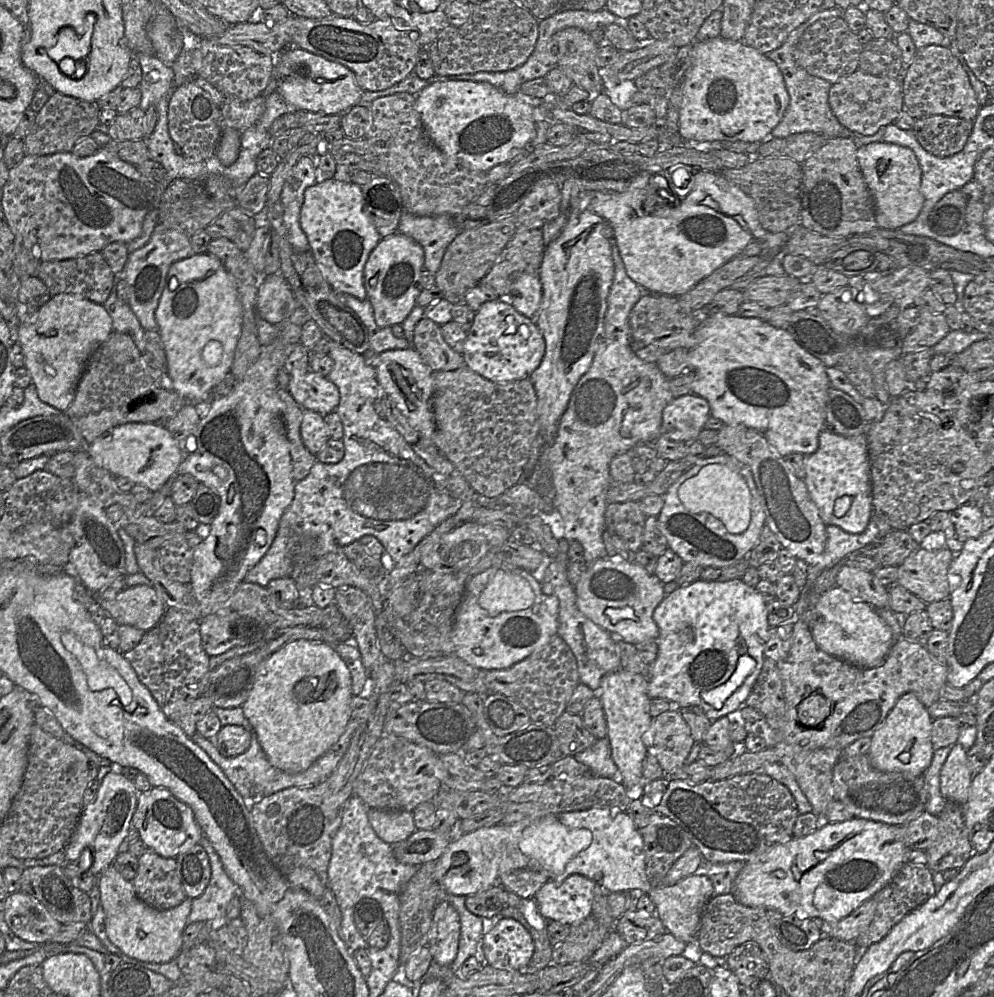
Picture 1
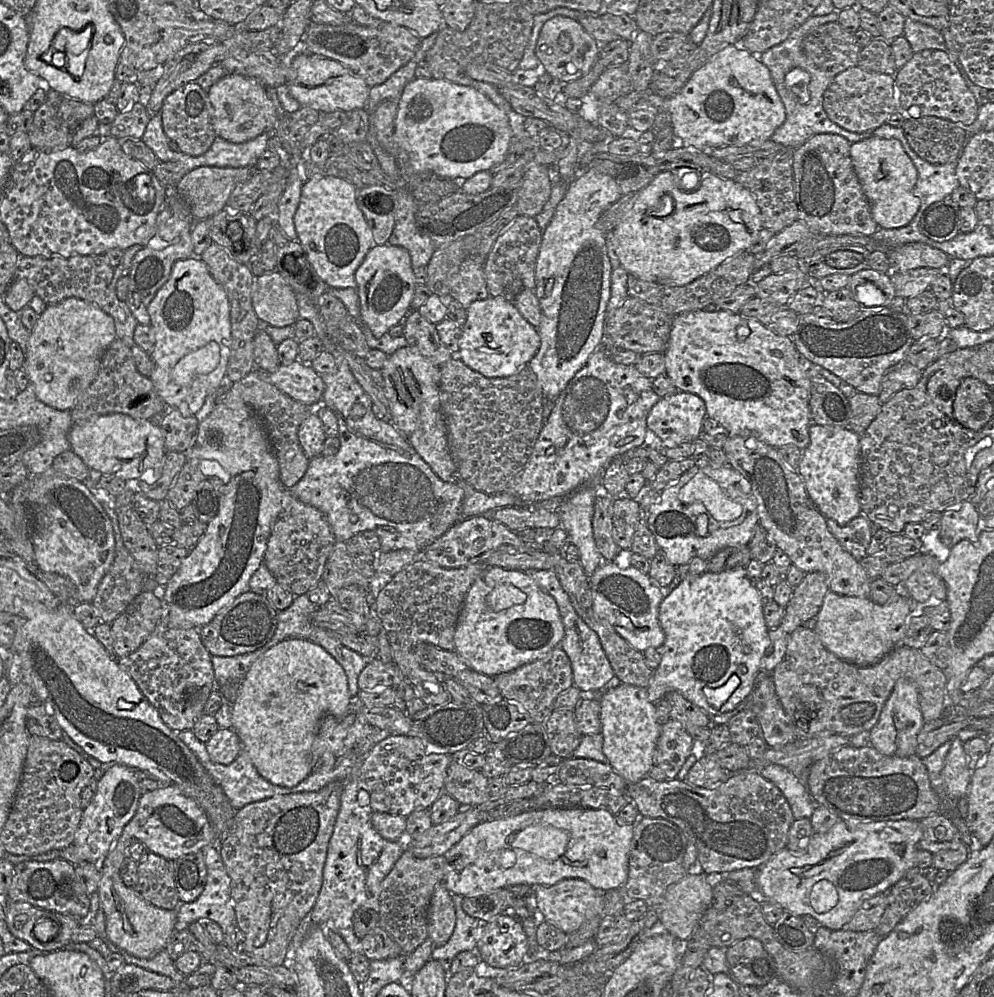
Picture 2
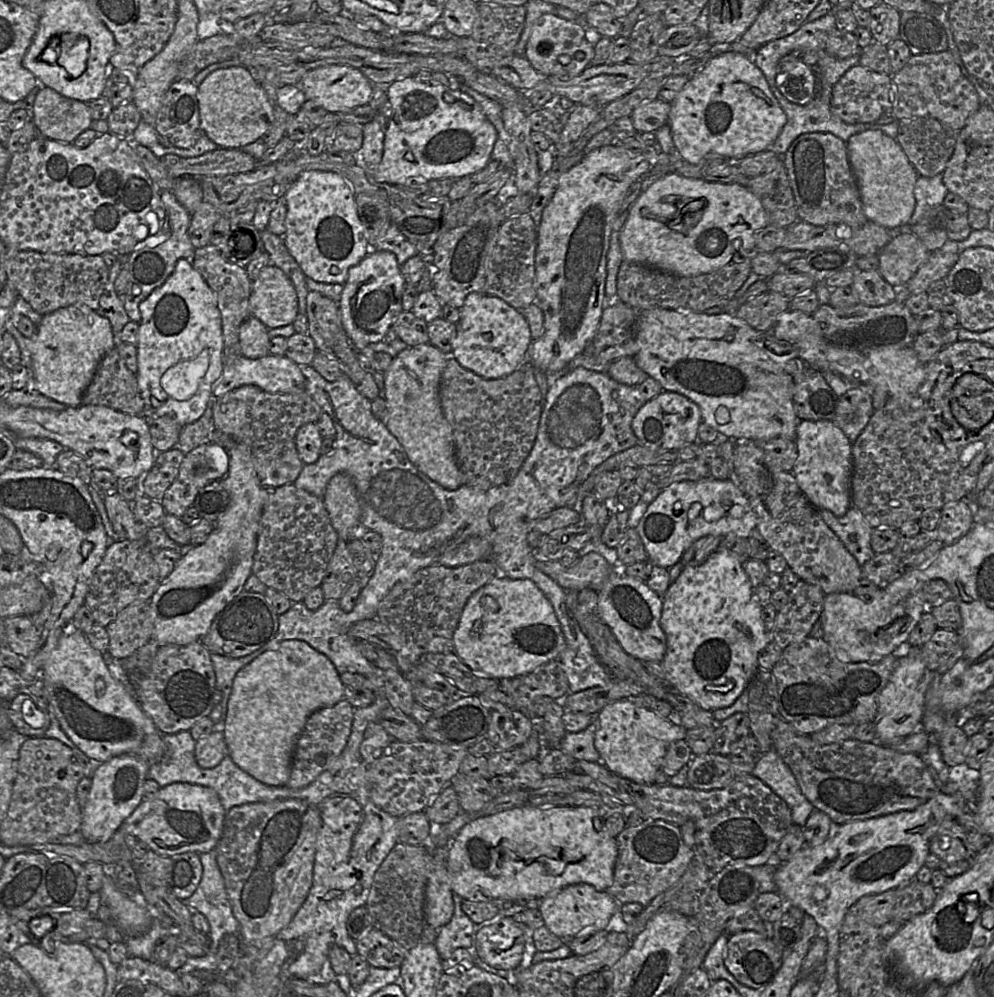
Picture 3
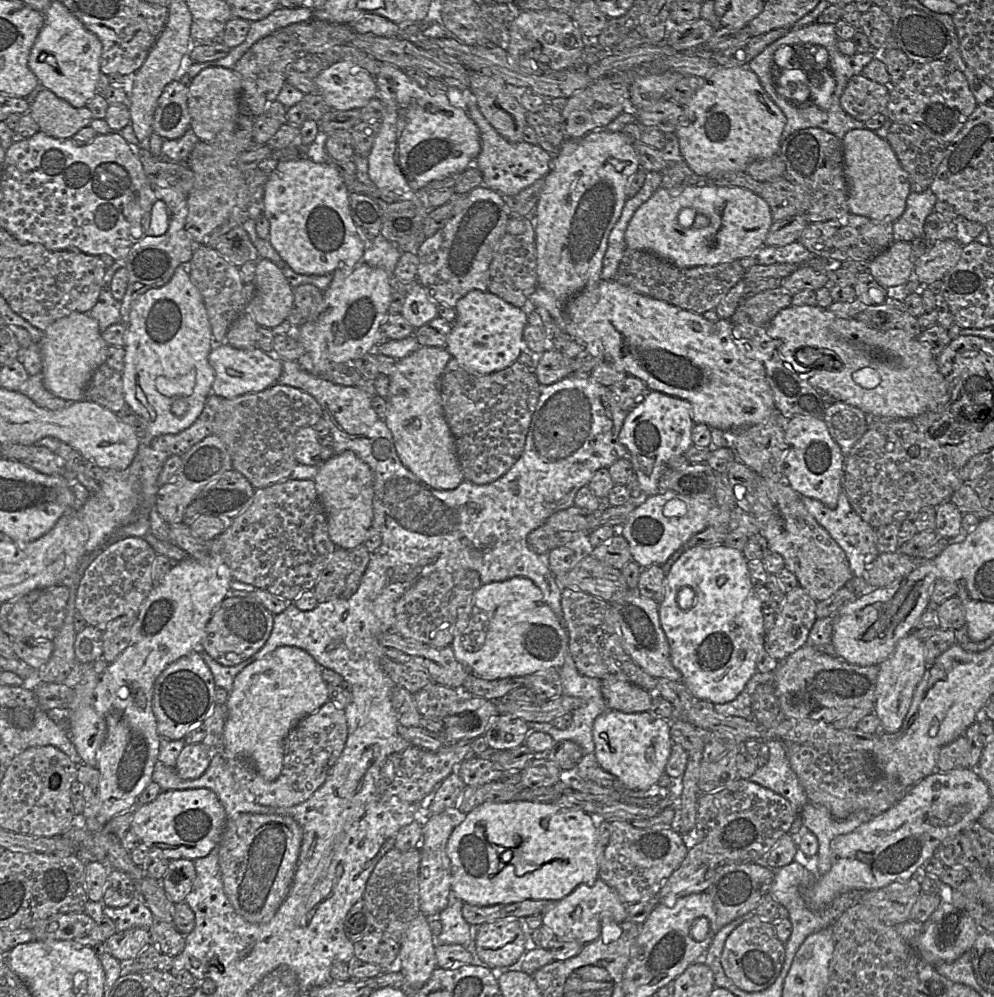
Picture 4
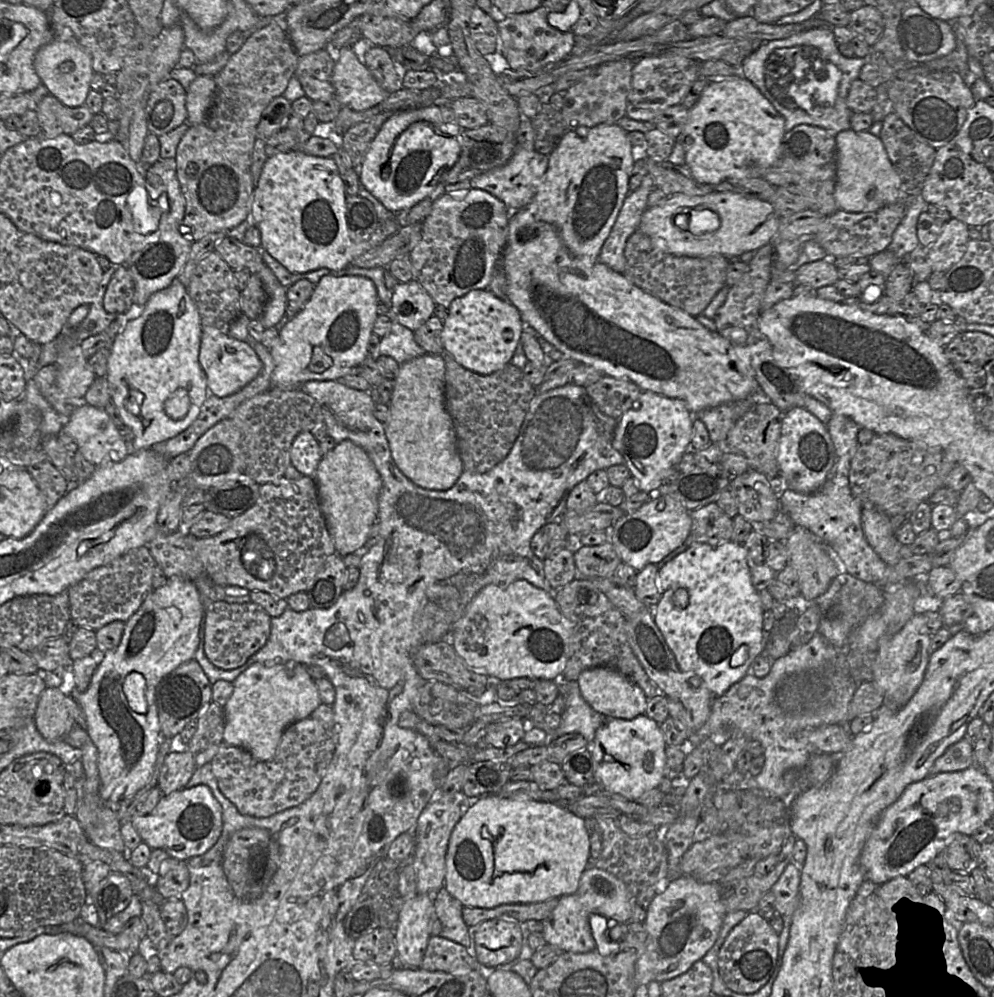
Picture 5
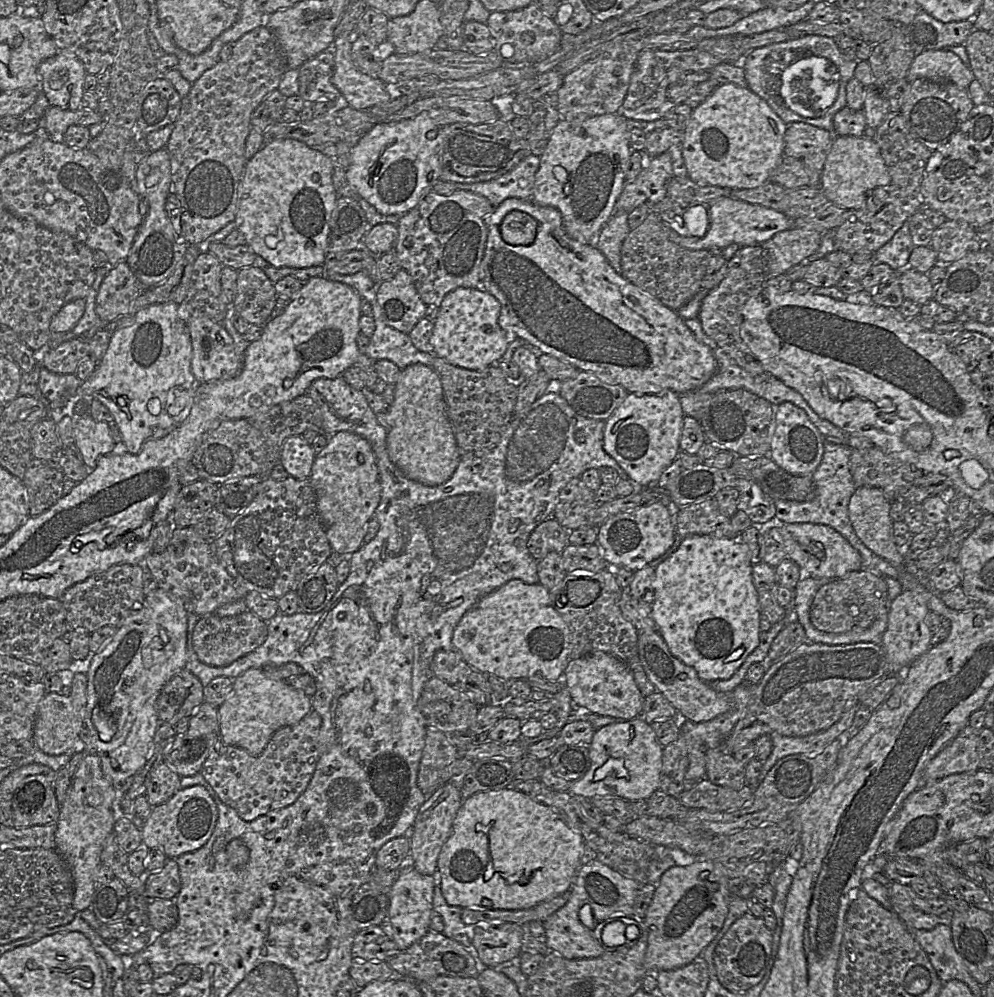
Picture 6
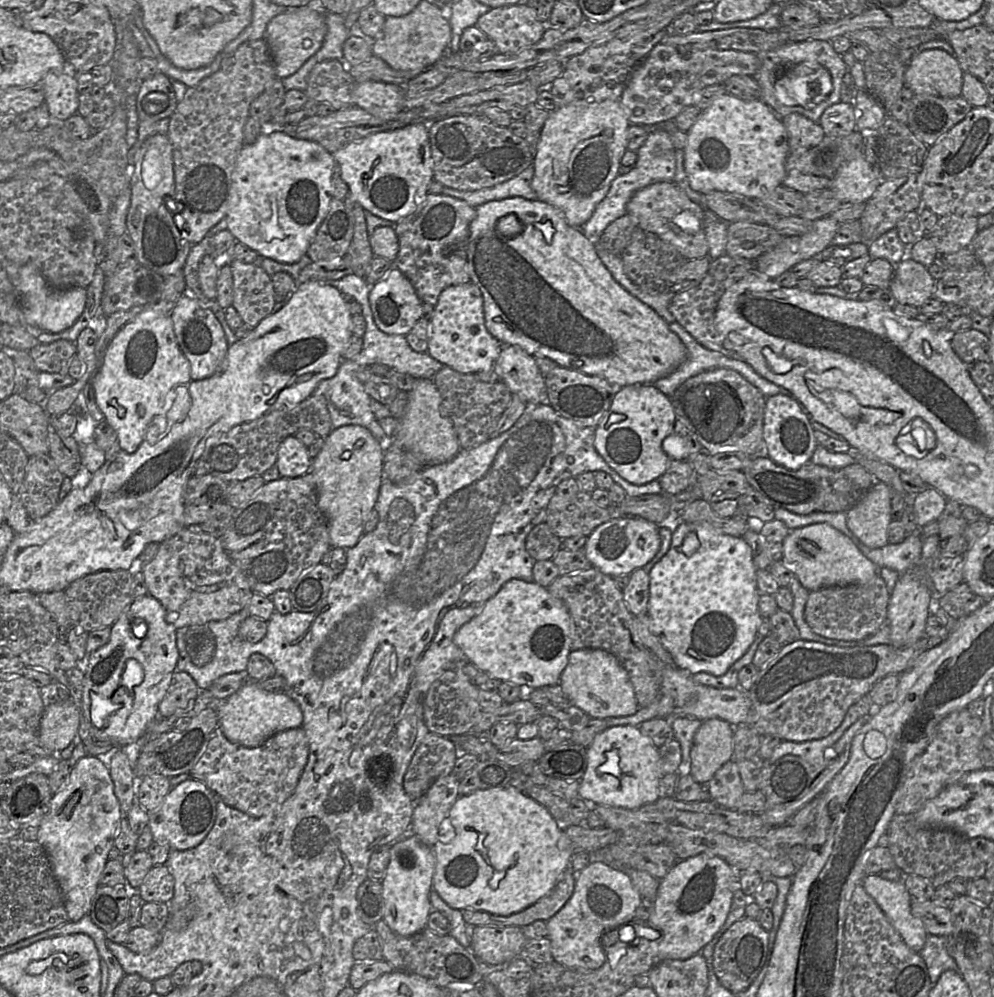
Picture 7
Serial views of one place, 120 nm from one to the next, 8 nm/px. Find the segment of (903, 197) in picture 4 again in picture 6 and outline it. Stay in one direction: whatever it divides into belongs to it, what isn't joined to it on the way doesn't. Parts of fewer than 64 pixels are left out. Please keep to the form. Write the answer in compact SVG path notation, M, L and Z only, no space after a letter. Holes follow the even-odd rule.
M863 135L836 136L833 139L820 181L820 187L829 202L843 209L864 209L874 200L885 198L890 185L890 174L873 138Z

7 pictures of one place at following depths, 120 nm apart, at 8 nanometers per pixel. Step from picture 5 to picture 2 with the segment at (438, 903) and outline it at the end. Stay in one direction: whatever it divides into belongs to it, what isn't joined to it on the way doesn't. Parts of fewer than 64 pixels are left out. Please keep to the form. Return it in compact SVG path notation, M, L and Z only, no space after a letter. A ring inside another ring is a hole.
M452 894L455 905L456 923L450 939L441 946L436 946L431 958L440 962L446 971L449 971L454 957L463 951L476 951L480 932L488 921L469 916L462 907L463 896Z

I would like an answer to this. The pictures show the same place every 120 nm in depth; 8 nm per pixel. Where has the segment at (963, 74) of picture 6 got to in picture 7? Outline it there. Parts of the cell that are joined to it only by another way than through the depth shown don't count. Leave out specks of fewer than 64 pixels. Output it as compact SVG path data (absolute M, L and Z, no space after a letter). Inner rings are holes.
M944 50L915 52L906 66L904 87L913 94L954 98L961 95L964 72Z

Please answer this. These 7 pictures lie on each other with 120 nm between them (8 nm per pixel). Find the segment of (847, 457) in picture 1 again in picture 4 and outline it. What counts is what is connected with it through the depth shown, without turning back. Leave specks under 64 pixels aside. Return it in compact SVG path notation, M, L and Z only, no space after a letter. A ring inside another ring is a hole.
M796 415L785 422L785 441L788 449L784 454L783 481L800 496L819 500L834 509L843 490L845 456L830 435L822 418Z

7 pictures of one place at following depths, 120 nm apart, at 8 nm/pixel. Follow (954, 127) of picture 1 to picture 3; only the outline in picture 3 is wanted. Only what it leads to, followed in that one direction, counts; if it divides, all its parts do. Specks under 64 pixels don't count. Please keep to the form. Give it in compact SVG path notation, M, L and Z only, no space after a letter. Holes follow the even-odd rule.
M934 118L902 119L898 123L896 141L919 176L932 178L942 174L950 160L959 131L940 123Z

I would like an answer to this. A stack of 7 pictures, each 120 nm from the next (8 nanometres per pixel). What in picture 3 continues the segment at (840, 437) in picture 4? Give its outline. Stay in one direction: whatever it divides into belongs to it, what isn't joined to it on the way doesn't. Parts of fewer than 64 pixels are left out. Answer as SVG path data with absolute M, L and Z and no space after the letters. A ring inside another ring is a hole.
M852 387L839 397L832 422L853 444L868 424L873 412L872 395L858 387Z

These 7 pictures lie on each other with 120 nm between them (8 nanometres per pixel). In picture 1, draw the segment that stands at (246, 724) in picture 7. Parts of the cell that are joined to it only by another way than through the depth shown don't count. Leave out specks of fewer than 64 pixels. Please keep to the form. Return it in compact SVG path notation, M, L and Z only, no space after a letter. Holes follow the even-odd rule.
M300 639L286 643L259 665L253 687L241 708L269 762L281 771L297 774L308 769L338 741L352 718L352 697L350 671L334 645Z

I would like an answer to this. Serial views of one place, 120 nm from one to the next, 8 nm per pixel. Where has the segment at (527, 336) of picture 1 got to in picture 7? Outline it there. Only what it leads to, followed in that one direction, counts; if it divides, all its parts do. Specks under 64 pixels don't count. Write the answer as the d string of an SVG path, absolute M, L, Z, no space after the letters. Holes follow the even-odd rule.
M476 284L452 285L441 292L434 307L428 337L427 352L433 358L458 372L476 374L487 371L503 347L486 328L483 295Z

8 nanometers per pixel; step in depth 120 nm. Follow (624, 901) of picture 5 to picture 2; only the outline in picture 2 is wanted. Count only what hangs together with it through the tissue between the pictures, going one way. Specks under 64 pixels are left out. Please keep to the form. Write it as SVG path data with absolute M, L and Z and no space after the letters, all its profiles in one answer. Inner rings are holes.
M566 878L552 886L533 885L532 892L544 921L562 930L567 935L578 930L583 923L599 916L604 908L604 892L594 888L581 878Z

